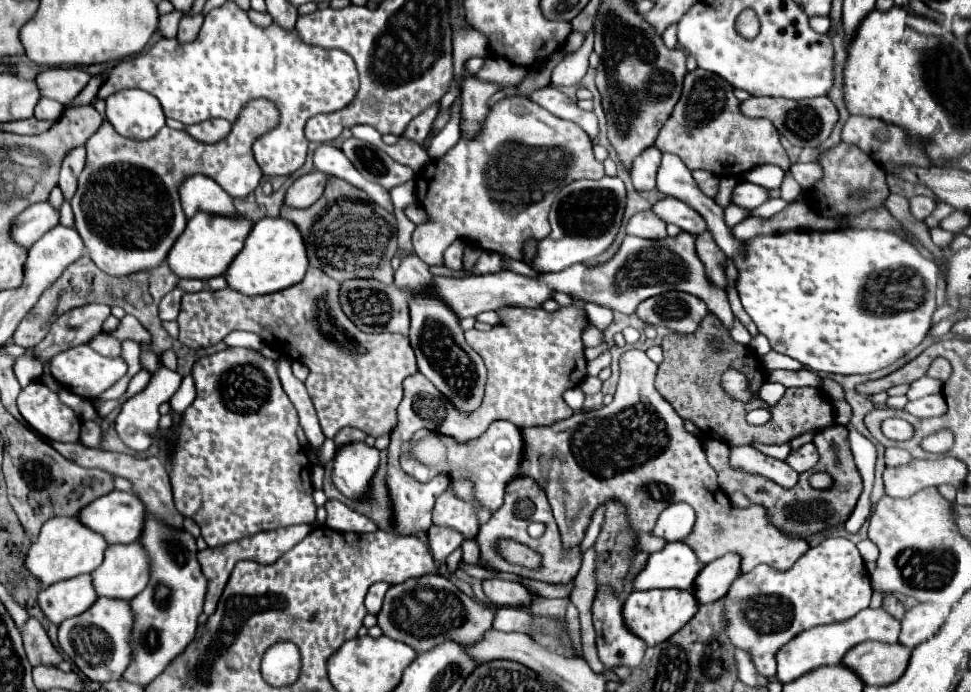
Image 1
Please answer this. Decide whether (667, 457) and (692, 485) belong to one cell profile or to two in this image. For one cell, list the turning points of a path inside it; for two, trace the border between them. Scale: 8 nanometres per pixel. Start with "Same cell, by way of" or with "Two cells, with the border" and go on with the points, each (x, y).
Same cell, by way of (681, 473), (689, 481)

